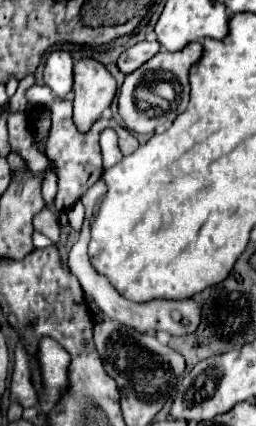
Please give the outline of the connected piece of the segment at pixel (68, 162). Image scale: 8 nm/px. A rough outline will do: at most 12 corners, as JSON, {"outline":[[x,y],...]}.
{"outline":[[56,100],[46,154],[56,164],[56,210],[70,210],[102,176],[100,132],[124,156],[140,144],[114,118],[78,134],[70,100]]}

